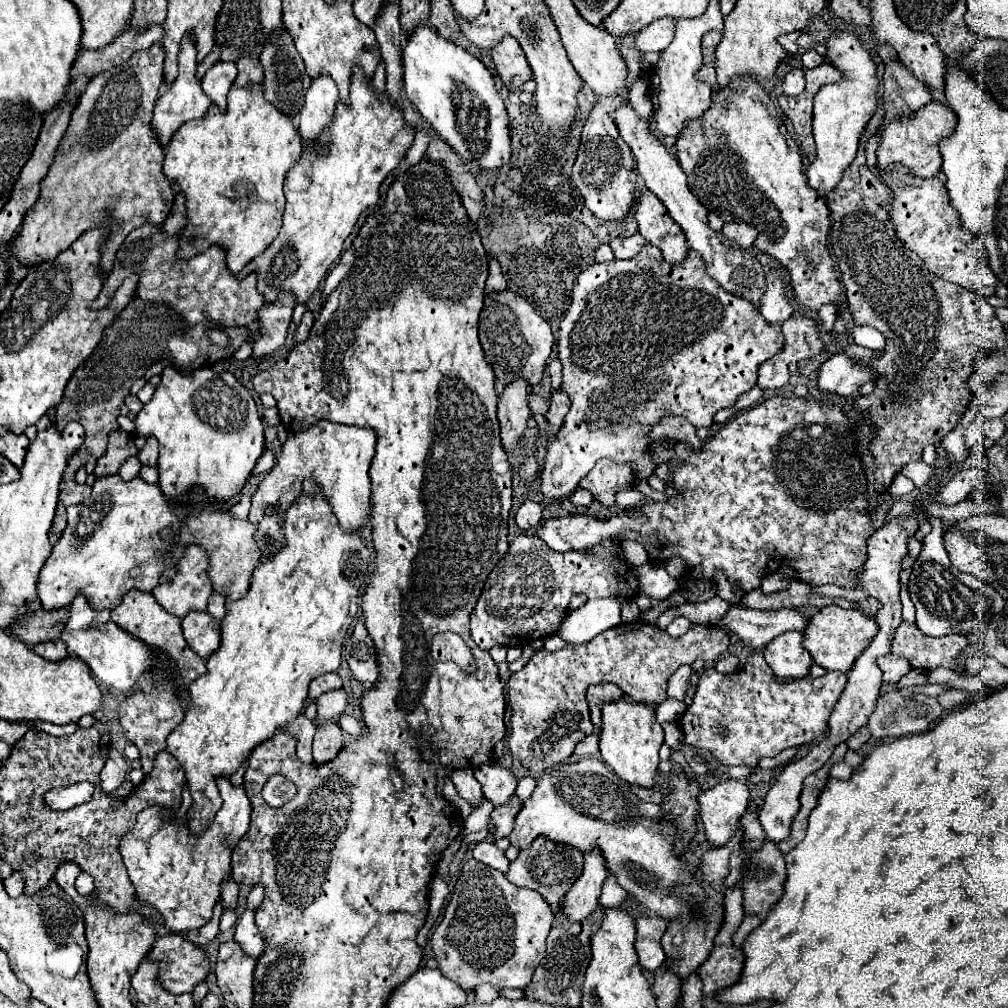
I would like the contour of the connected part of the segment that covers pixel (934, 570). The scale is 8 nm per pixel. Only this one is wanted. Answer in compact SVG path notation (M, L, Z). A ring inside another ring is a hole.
M938 516L928 518L932 532L922 542L922 552L910 574L910 598L916 606L916 624L926 636L944 634L970 634L974 628L984 628L994 614L1002 612L1004 598L992 588L992 584L980 582L970 574L952 566L942 540L942 520Z

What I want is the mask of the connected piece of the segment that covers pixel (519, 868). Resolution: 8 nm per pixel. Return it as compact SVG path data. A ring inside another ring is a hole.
M540 836L532 846L520 850L520 856L510 864L510 872L506 878L520 888L540 892L550 906L558 906L560 898L570 890L570 886L580 878L580 874L582 874L582 854L578 848L556 844Z

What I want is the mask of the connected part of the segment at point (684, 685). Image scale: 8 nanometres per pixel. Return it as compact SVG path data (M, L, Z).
M680 666L668 680L668 698L674 698L674 700L684 700L686 696L686 690L688 690L688 684L690 684L690 674L692 674L692 668L690 666Z

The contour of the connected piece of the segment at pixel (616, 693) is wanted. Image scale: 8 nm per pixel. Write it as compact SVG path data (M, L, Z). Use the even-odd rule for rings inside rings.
M596 684L586 690L586 700L590 708L590 718L596 728L600 728L600 704L602 702L612 702L616 698L622 698L622 690L616 688L614 684Z

